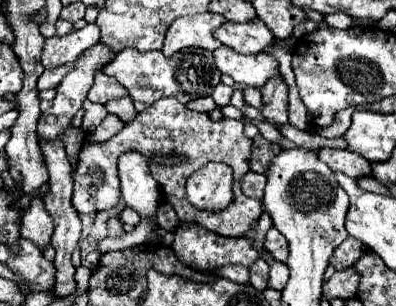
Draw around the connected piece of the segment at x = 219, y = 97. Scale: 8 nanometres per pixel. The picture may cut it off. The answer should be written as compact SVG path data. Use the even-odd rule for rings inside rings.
M219 83L215 89L213 89L213 93L211 93L211 97L213 97L213 101L217 103L217 105L229 105L229 99L231 99L231 95L233 95L233 91L238 89L239 87L244 87L245 85L241 85L235 83L234 85L223 85L223 83Z

